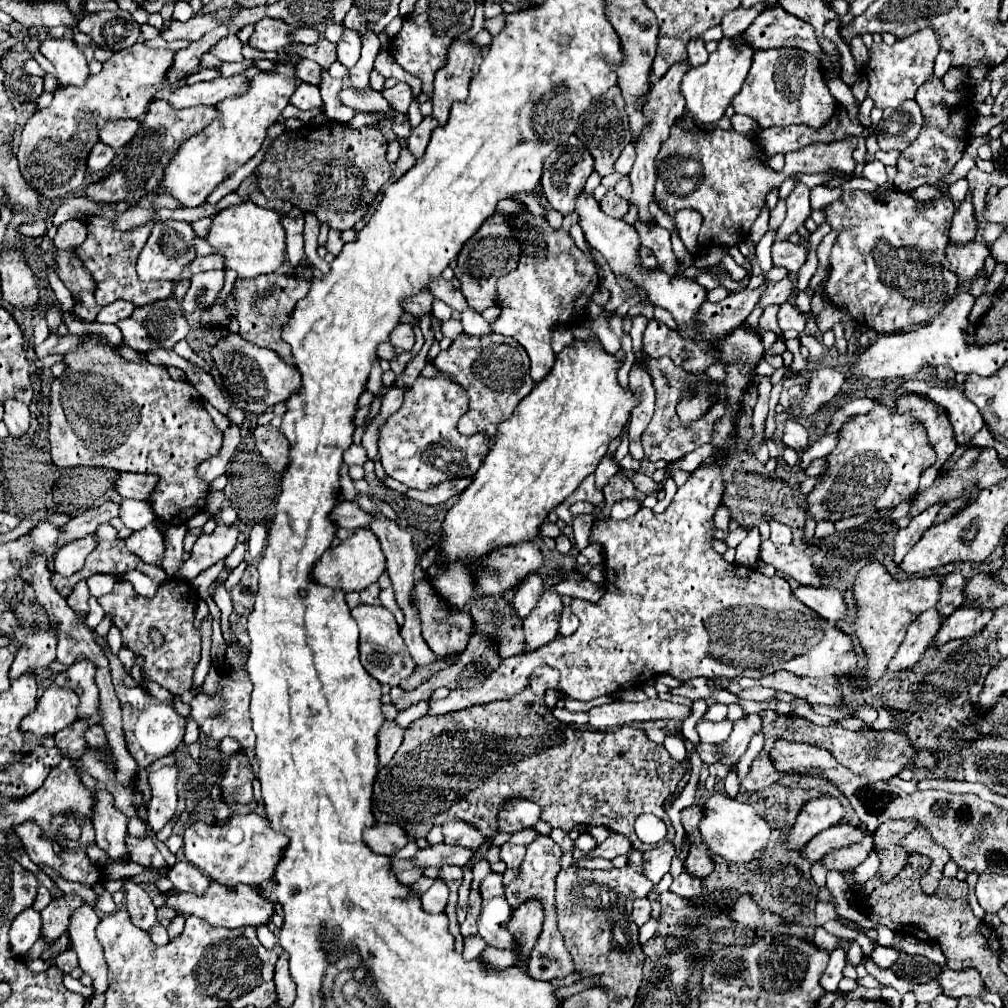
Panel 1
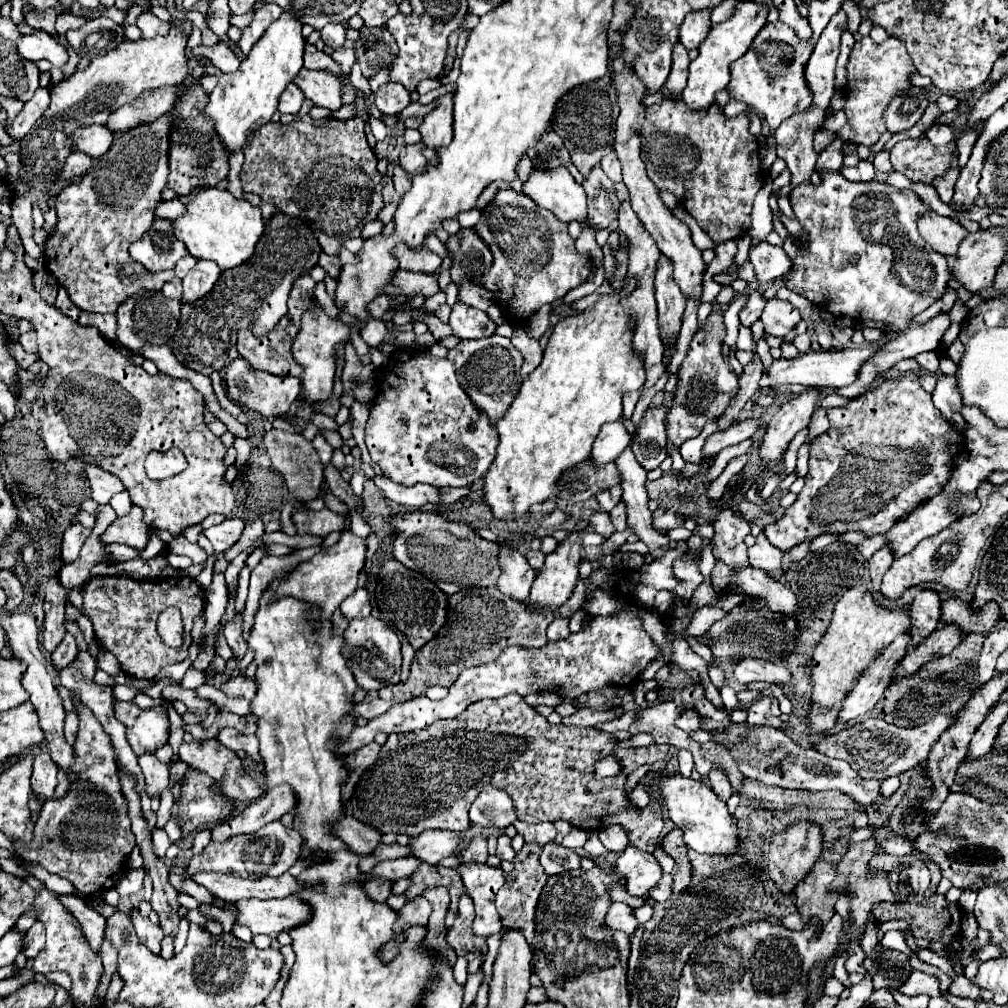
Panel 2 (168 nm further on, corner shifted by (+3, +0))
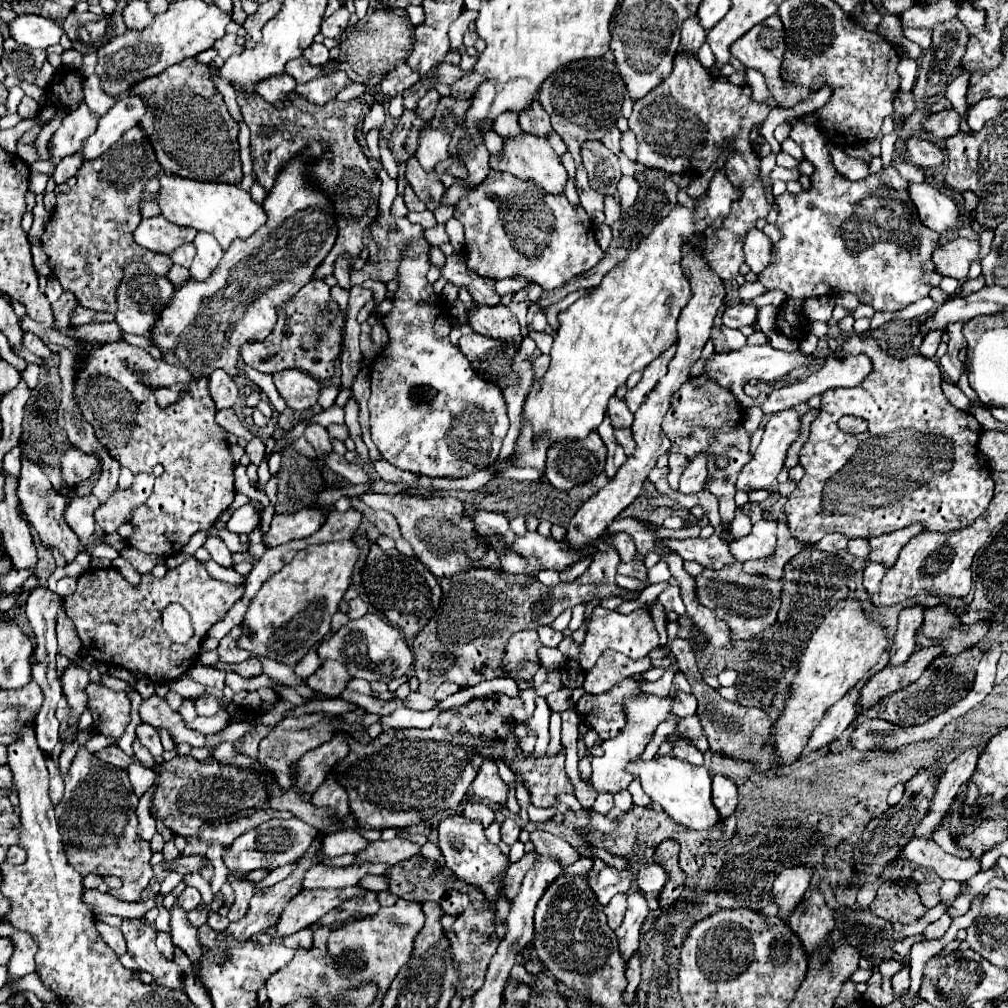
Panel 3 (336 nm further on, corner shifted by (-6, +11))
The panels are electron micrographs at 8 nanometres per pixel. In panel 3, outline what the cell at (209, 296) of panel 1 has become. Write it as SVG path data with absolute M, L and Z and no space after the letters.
M197 233L193 245L197 247L197 255L189 267L193 279L197 281L205 281L205 277L209 277L209 273L213 273L213 269L217 269L221 257L223 257L223 249L217 245L215 237L209 233Z

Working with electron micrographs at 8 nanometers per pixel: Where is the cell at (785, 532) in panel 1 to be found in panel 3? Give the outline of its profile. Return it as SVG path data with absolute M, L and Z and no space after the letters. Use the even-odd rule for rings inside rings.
M851 337L837 357L859 353L877 355L877 373L871 373L853 389L825 391L821 413L811 423L811 435L799 457L799 463L805 467L805 475L785 503L791 535L799 541L817 543L831 531L839 531L849 539L879 537L915 521L923 523L927 531L941 533L971 525L993 499L993 479L977 463L981 425L969 411L961 411L947 401L941 391L941 369L933 359L923 355L913 355L901 361L893 359L879 349L873 337ZM841 415L865 415L869 431L861 435L843 433L837 427Z

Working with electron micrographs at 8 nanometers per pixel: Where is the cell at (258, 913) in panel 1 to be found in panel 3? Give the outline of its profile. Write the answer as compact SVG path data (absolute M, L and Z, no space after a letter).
M359 887L347 889L301 889L291 901L289 907L283 909L281 917L277 919L275 931L279 937L287 937L291 933L301 931L317 923L325 913L333 911L341 901L361 895Z

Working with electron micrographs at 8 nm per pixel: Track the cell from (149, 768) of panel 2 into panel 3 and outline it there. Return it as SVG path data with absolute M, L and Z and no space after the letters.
M141 723L141 725L137 727L137 737L139 737L141 743L151 751L151 755L153 755L155 759L161 759L161 755L163 755L163 745L161 745L161 741L159 741L159 731L157 731L157 729L153 729L151 725Z

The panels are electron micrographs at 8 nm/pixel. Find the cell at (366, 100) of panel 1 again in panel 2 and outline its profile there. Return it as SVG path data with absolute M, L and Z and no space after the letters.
M302 68L292 82L316 106L324 106L324 108L328 108L332 112L342 106L342 102L340 102L342 82L330 70L308 70L308 68Z

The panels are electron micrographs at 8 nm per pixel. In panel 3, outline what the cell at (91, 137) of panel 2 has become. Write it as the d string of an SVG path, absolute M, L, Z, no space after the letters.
M81 101L81 105L63 119L61 127L51 137L51 155L61 161L63 157L81 151L85 139L97 131L97 121L99 115L95 115L87 103Z

